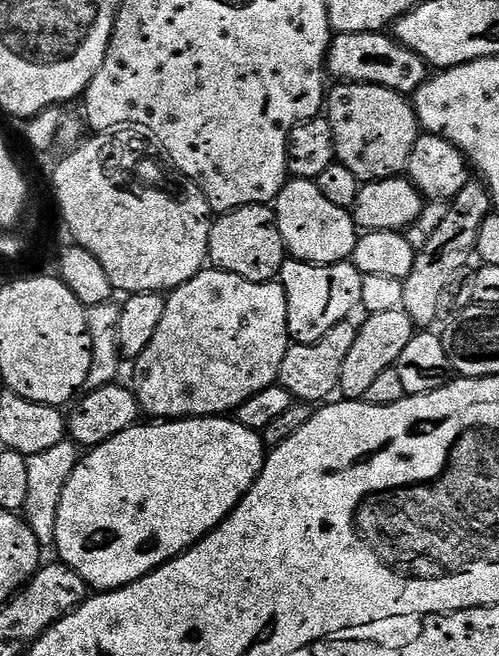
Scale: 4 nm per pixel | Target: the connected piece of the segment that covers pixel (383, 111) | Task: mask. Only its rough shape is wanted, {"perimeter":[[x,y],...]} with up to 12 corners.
{"perimeter":[[336,82],[338,163],[361,182],[407,173],[422,134],[409,97]]}

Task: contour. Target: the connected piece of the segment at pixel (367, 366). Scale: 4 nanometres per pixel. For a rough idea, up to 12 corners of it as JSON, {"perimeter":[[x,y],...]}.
{"perimeter":[[403,308],[368,314],[338,392],[363,400],[414,335]]}

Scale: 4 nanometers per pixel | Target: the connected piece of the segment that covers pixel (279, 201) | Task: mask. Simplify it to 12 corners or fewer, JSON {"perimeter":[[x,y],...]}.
{"perimeter":[[289,179],[274,211],[287,255],[351,261],[356,217],[315,180]]}

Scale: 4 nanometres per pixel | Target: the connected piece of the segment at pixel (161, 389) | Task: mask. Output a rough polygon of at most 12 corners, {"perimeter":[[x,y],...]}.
{"perimeter":[[205,267],[130,381],[160,422],[280,379],[286,294]]}

